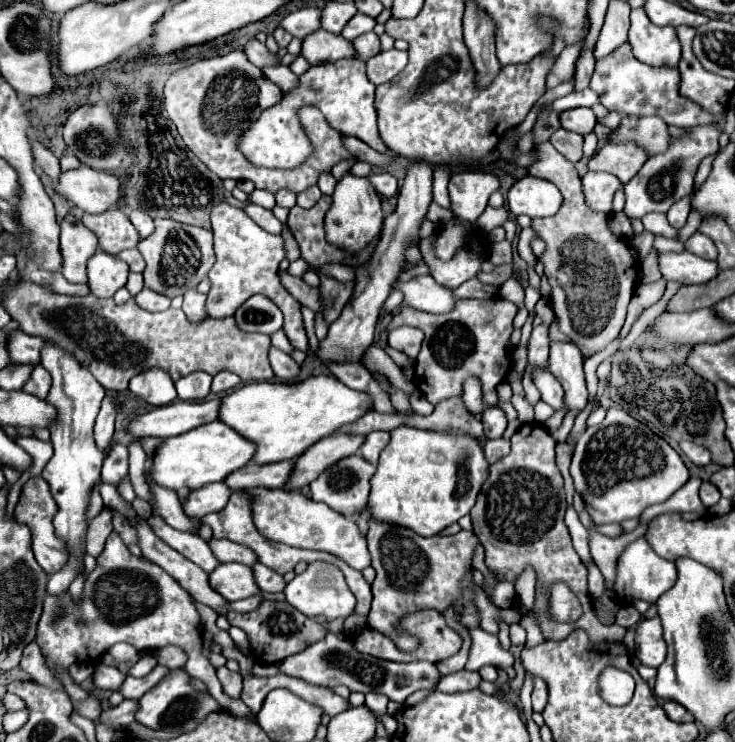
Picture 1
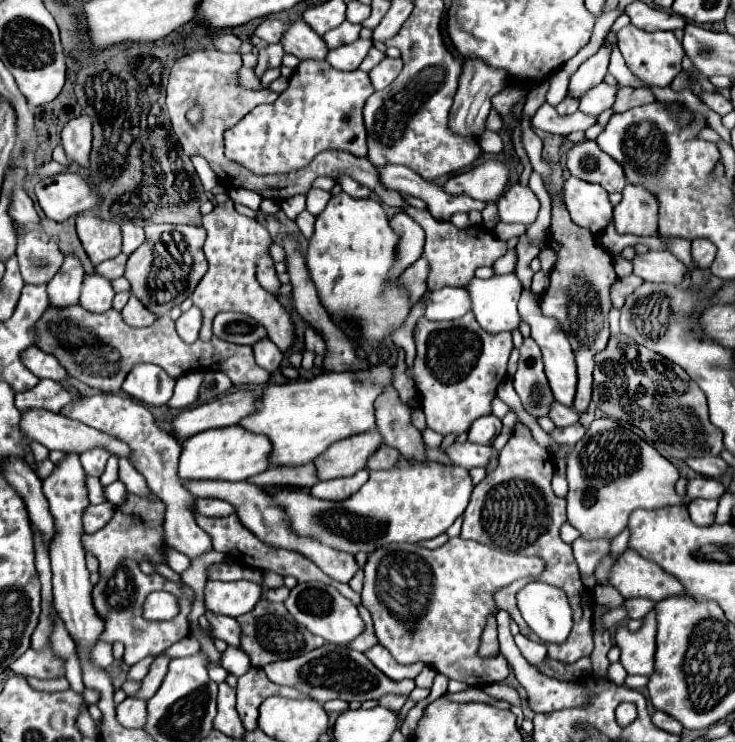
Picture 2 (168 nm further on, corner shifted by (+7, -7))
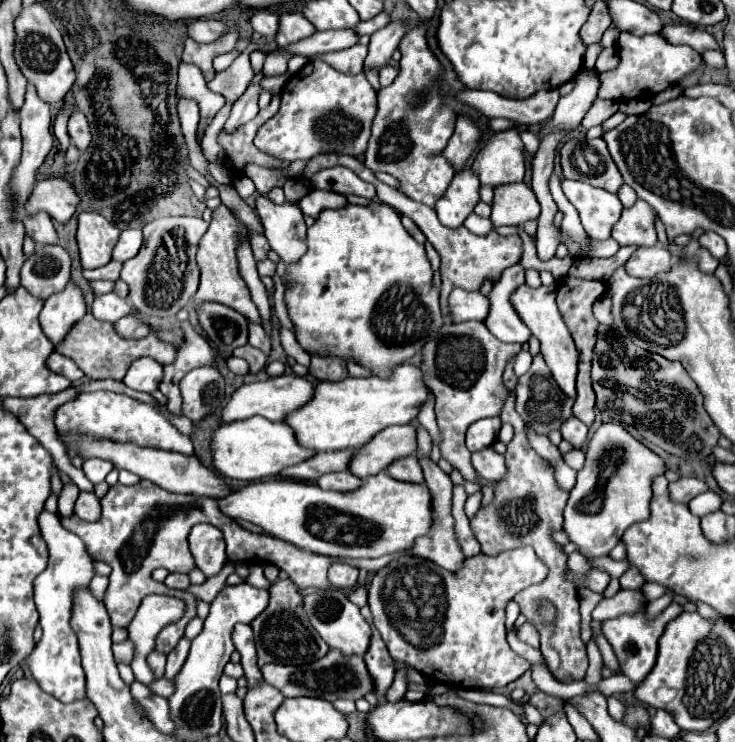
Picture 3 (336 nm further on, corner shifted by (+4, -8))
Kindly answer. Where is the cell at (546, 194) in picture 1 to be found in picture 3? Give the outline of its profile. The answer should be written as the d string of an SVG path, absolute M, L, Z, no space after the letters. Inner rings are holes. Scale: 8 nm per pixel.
M524 182L504 184L494 190L492 202L492 224L498 226L520 226L528 220L536 220L540 216L540 204L532 188Z

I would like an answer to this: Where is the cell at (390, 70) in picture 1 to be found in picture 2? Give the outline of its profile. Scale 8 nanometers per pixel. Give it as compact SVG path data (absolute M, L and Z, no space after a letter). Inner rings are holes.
M385 57L385 59L369 73L373 87L379 91L379 89L385 89L387 85L391 85L391 83L395 81L395 77L401 73L401 67L403 67L403 61L401 61L401 59Z

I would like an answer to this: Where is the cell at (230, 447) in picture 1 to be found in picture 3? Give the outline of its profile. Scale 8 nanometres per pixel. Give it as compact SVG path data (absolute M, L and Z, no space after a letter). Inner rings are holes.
M252 416L248 420L218 426L210 440L210 452L212 452L212 466L220 474L224 474L226 478L246 482L276 476L282 468L308 460L308 456L314 454L312 450L304 450L296 444L294 432L284 422L270 422L262 416Z

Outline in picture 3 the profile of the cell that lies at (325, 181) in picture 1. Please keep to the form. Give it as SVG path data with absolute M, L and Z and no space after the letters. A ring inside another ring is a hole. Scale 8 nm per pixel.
M310 190L298 202L304 216L312 216L312 218L318 218L318 214L326 208L342 208L344 204L346 204L346 198L342 194L328 192L328 190Z

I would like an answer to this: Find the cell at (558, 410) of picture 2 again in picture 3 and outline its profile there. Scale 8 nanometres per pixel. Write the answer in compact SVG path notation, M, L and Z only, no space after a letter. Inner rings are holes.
M570 416L568 420L562 422L562 438L572 442L574 448L582 448L586 444L586 434L588 434L588 426L584 422L580 422L576 416Z

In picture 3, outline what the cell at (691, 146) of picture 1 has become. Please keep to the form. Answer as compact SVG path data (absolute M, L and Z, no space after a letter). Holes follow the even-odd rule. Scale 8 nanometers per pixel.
M636 200L634 206L624 208L620 220L612 228L612 238L620 246L656 246L656 212L644 200Z

